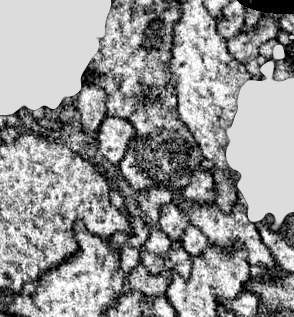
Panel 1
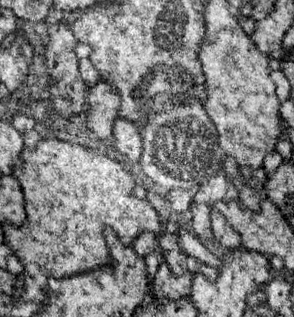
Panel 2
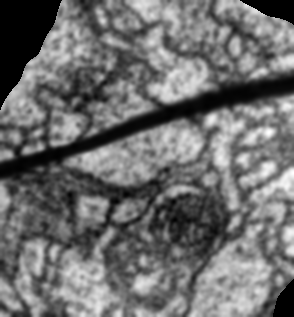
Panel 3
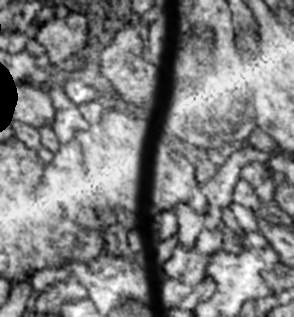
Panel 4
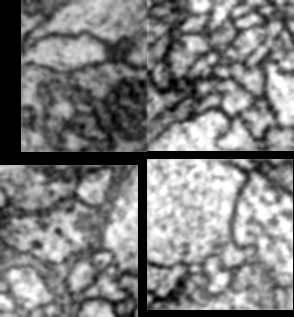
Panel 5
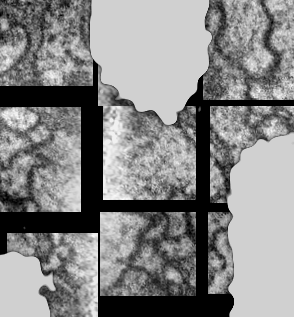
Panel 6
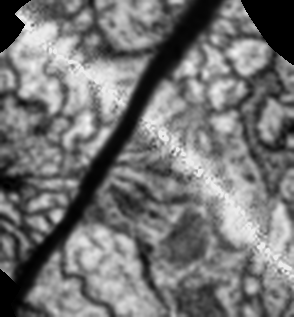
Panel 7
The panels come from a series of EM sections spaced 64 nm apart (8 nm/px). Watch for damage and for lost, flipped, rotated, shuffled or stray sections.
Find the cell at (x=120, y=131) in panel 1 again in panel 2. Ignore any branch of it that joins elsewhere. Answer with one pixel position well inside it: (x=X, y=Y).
(x=128, y=142)

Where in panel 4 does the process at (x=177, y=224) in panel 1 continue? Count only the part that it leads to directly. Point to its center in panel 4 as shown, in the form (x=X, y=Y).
(x=243, y=193)

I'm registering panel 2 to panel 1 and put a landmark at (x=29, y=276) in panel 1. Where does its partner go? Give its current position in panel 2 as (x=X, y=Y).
(x=56, y=275)

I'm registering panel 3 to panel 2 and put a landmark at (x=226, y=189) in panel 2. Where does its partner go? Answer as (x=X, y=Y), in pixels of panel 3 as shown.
(x=240, y=212)

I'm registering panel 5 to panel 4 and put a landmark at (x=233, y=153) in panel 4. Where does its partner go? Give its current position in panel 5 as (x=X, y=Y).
(x=162, y=86)

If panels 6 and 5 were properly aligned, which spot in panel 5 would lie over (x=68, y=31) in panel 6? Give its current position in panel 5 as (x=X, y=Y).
(x=29, y=225)

